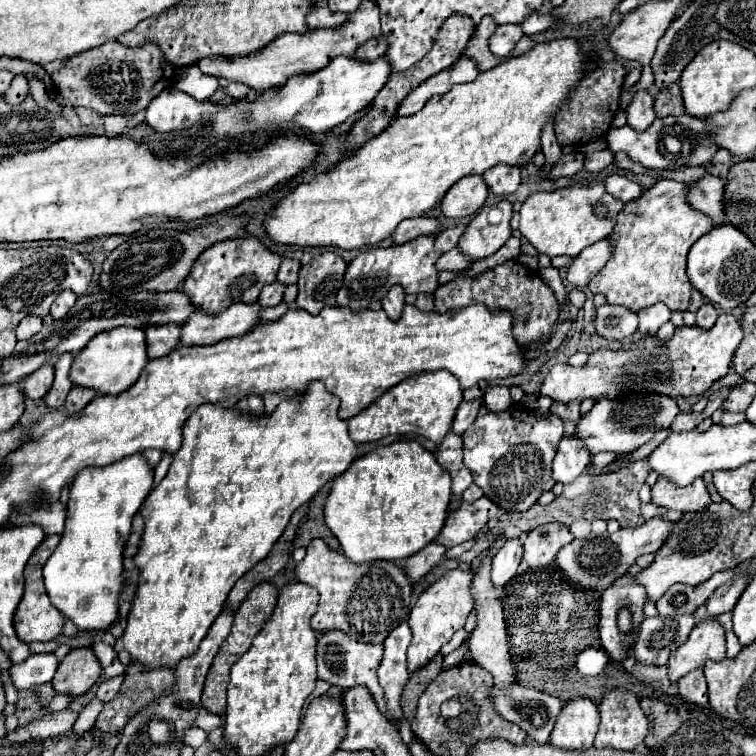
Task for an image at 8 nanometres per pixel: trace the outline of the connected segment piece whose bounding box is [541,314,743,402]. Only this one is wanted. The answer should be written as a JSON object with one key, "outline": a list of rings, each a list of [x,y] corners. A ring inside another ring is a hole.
{"outline":[[[721,314],[711,330],[703,330],[699,326],[681,326],[675,330],[669,342],[661,342],[657,336],[649,336],[627,348],[595,350],[589,354],[587,364],[581,368],[555,364],[545,378],[545,384],[541,384],[541,394],[557,402],[619,398],[639,392],[655,392],[669,398],[699,396],[707,392],[713,382],[727,374],[735,348],[741,340],[743,330],[739,320],[731,314]]]}

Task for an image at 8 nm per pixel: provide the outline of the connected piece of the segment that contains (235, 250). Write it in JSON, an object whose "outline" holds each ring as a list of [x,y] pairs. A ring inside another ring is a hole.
{"outline":[[[233,238],[213,244],[195,260],[189,276],[183,280],[183,292],[191,296],[191,304],[195,308],[205,310],[207,314],[223,312],[235,300],[243,300],[243,304],[253,304],[265,284],[275,282],[281,258],[267,250],[257,238]]]}

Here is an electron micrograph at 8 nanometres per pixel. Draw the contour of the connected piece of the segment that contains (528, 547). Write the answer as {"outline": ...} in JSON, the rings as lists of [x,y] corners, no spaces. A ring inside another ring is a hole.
{"outline":[[[543,524],[531,530],[525,538],[523,560],[529,568],[543,568],[553,562],[557,552],[573,540],[571,532],[563,524]]]}

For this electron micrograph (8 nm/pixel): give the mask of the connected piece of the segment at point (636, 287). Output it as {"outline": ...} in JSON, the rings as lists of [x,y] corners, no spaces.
{"outline":[[[661,180],[631,204],[625,204],[609,236],[613,254],[609,262],[591,280],[591,292],[603,292],[609,304],[621,304],[639,312],[655,302],[667,304],[669,310],[685,312],[689,306],[691,282],[685,274],[687,252],[695,240],[707,234],[713,220],[693,210],[685,200],[685,184]]]}

